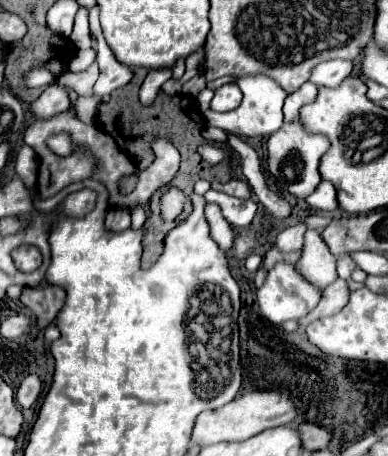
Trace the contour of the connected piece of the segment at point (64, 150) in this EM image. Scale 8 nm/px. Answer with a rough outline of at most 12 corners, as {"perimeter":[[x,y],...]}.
{"perimeter":[[66,133],[51,137],[47,145],[63,157],[72,151],[70,136]]}

